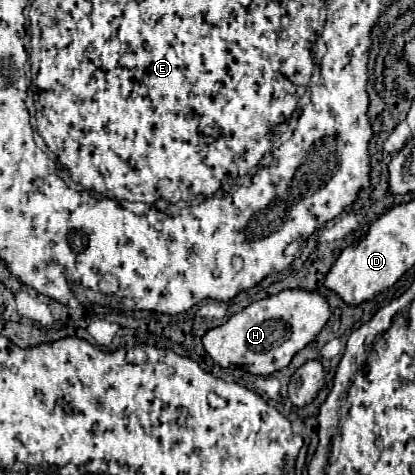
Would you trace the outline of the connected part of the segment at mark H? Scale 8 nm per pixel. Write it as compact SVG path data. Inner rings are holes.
M281 290L279 294L251 302L247 308L233 314L225 324L207 330L201 342L205 352L221 368L253 366L245 370L257 376L267 376L283 370L299 350L313 342L329 316L329 304L321 294L307 290Z

